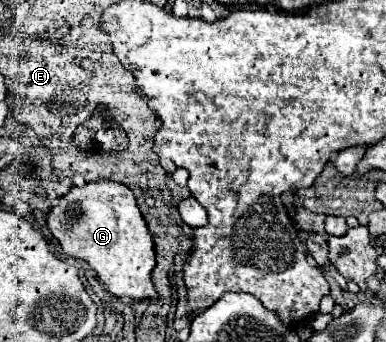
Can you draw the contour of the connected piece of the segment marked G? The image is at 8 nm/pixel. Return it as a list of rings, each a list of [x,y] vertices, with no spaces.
[[[96,179],[84,187],[72,187],[48,213],[48,229],[62,245],[64,253],[84,259],[106,285],[106,289],[124,299],[156,299],[150,279],[154,261],[154,243],[136,205],[134,193],[112,179]]]

